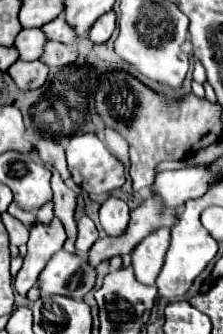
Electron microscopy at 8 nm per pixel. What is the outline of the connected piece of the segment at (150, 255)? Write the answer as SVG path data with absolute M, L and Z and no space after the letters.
M162 227L150 233L134 251L132 251L132 267L134 275L144 285L154 285L160 267L164 263L164 253L170 243L170 229Z

